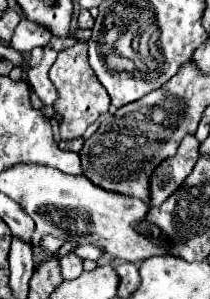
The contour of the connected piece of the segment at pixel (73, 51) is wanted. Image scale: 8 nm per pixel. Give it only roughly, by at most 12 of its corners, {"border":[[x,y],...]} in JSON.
{"border":[[87,41],[63,49],[49,69],[61,137],[83,137],[109,111],[89,69]]}

